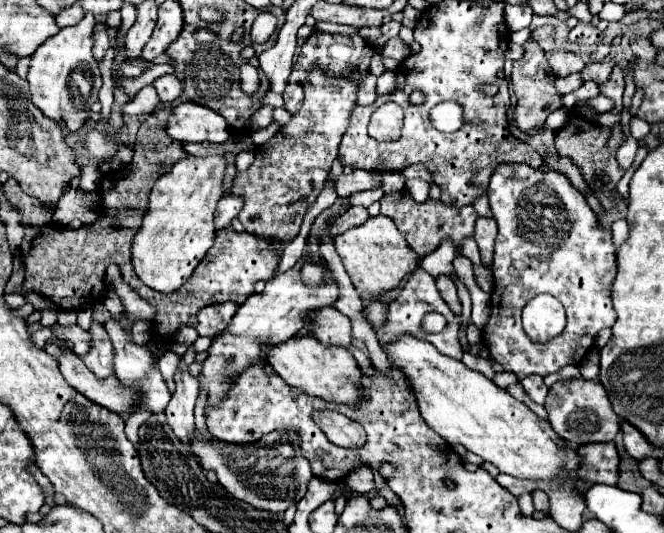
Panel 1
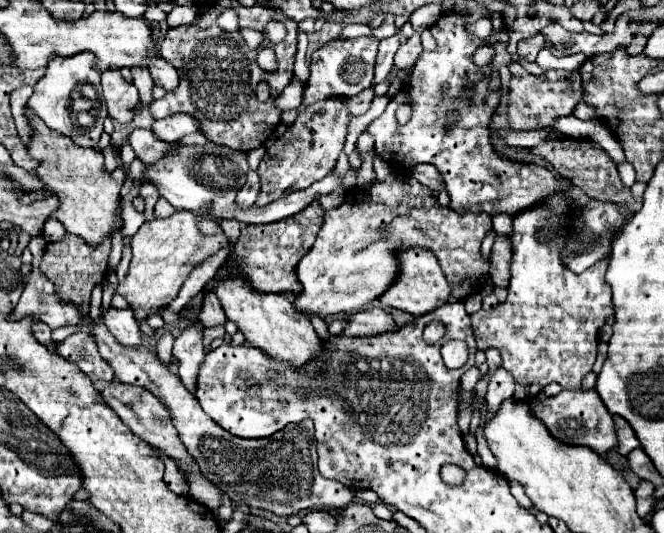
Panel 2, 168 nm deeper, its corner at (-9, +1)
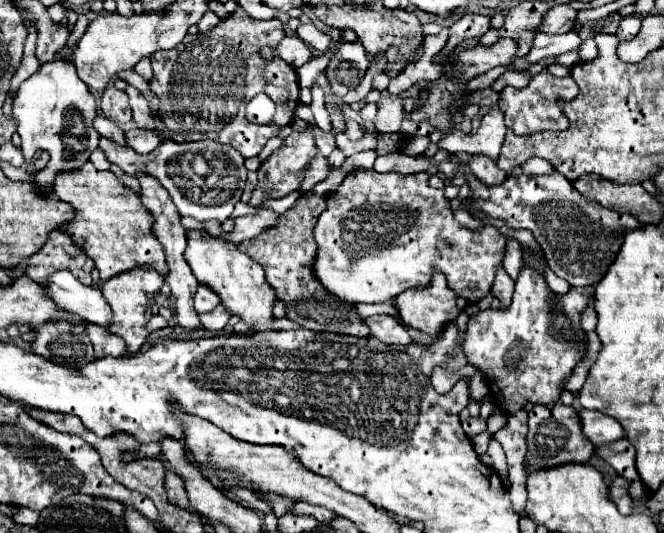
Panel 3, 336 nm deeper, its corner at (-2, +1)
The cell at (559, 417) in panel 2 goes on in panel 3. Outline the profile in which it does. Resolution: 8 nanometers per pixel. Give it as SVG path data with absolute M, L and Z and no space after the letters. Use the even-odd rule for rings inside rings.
M556 402L552 408L538 404L530 410L528 420L528 452L526 460L536 468L558 466L564 462L588 462L594 454L594 444L582 434L582 422L572 406Z

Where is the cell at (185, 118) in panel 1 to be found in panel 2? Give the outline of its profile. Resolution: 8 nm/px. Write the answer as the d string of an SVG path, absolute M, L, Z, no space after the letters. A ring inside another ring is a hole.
M175 114L175 116L163 118L163 120L155 120L151 124L151 132L157 140L177 142L185 134L199 132L199 126L197 126L197 120L189 118L187 114Z

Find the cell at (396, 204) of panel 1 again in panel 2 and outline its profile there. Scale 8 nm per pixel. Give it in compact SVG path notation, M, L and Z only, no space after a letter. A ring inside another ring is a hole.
M387 176L375 182L371 188L351 188L345 192L341 206L325 212L325 222L317 234L313 248L303 256L297 266L303 292L297 294L295 306L307 314L325 318L333 314L355 314L369 302L381 298L399 274L399 250L429 248L439 260L440 266L451 282L455 298L467 298L481 290L481 280L489 274L489 258L481 256L481 240L491 230L489 214L457 214L451 208L443 208L437 202L437 194L419 184L413 176Z

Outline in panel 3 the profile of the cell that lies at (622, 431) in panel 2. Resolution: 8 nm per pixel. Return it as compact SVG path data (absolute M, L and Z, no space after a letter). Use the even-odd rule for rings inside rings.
M580 410L578 414L582 420L582 432L594 442L594 446L622 440L624 430L614 418L608 418L596 410Z

